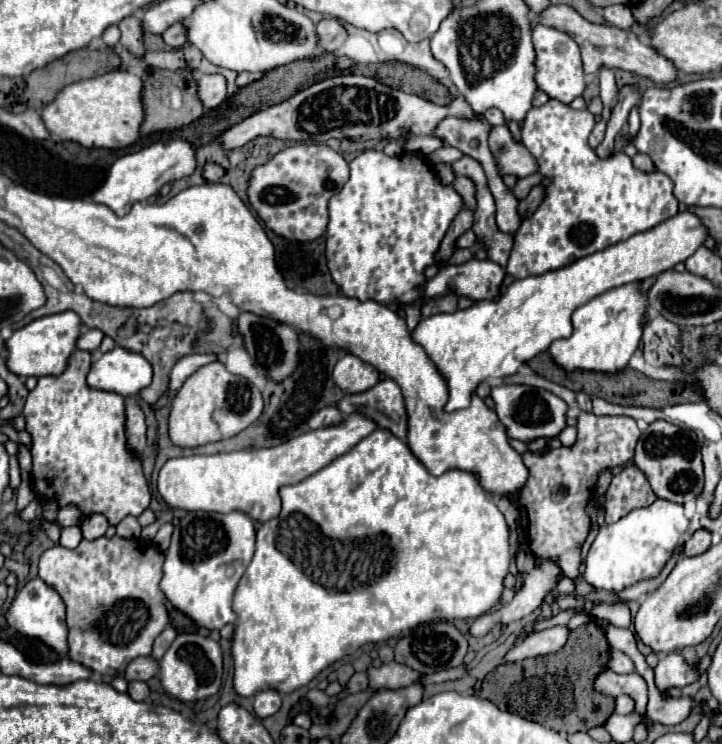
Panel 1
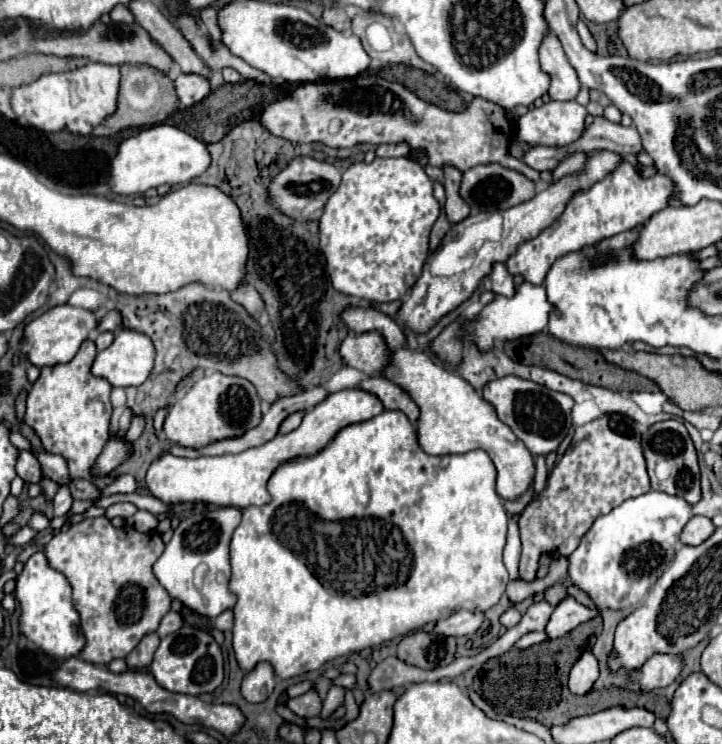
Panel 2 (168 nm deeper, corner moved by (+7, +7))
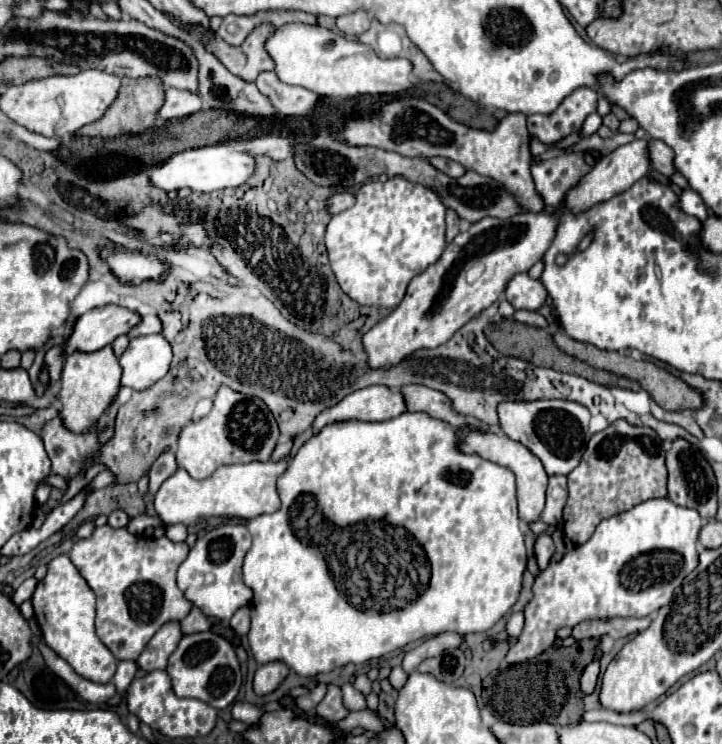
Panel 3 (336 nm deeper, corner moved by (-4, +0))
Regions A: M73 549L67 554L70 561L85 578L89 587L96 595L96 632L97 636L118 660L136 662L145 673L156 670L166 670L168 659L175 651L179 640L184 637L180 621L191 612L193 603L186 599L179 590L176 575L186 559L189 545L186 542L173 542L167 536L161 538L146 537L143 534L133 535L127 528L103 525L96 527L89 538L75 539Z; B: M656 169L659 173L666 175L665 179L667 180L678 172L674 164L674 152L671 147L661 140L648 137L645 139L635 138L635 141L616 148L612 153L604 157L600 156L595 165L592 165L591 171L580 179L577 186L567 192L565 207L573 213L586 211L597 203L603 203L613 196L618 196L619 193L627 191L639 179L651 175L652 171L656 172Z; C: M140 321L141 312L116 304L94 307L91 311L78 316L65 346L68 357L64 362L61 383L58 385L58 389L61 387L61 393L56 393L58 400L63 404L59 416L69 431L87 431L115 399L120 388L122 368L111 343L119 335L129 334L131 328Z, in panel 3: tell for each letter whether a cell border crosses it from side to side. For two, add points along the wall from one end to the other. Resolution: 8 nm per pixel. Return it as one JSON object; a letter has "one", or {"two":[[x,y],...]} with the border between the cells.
{"A":{"two":[[179,622],[177,620],[165,622],[142,648],[136,661]]},"B":{"two":[[650,139],[647,148],[652,170]]},"C":{"two":[[110,345],[106,344],[90,352],[75,350],[68,354]]}}

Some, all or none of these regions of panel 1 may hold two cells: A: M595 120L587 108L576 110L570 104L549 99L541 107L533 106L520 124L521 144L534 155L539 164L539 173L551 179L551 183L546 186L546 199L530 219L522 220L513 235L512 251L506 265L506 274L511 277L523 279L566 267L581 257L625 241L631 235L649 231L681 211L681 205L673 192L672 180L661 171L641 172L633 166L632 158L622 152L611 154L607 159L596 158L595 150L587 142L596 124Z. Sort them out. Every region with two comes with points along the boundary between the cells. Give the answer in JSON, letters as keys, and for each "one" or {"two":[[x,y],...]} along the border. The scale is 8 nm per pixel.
{"A":"one"}

